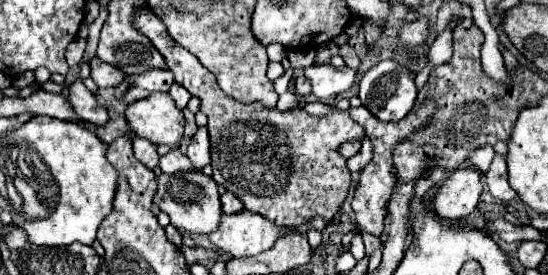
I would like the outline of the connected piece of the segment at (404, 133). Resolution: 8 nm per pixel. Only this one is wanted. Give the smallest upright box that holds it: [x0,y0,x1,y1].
[350,101,436,237]

